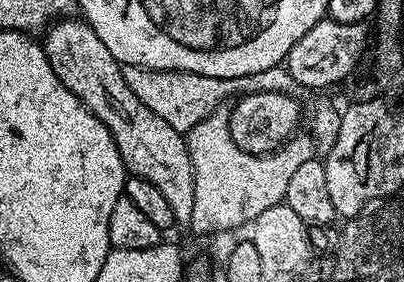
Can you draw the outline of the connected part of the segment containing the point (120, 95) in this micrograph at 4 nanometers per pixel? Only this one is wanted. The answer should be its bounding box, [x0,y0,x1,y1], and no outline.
[41,16,196,228]

